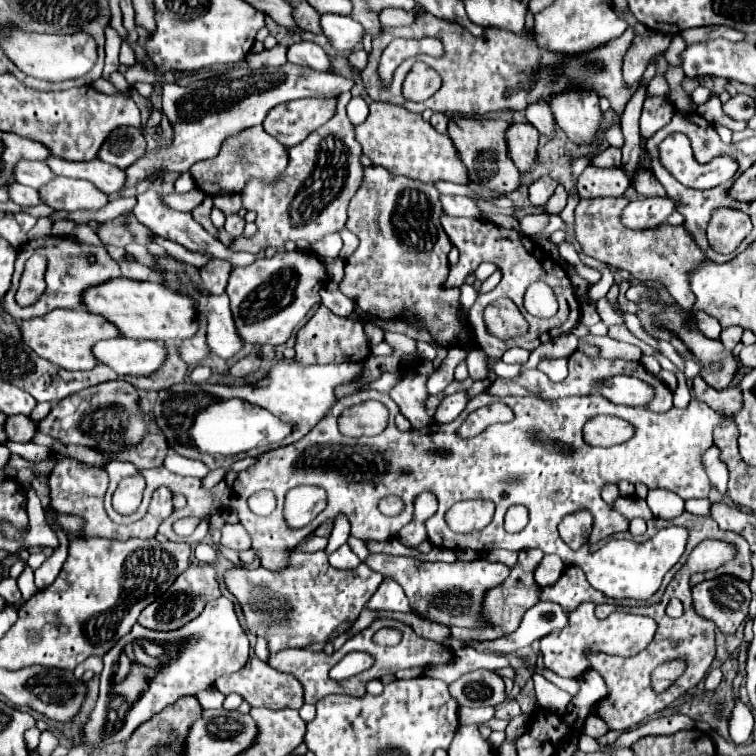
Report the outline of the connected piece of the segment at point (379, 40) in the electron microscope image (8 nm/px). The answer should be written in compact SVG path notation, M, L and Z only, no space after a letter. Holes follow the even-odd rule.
M422 11L416 15L414 23L408 27L382 27L372 37L372 55L368 59L368 67L362 71L362 81L366 87L366 93L372 101L388 101L396 105L404 105L412 113L422 113L424 109L432 109L436 113L450 113L450 115L486 115L490 111L498 109L512 109L520 111L530 107L532 103L544 101L550 103L554 95L560 95L570 89L582 89L582 91L594 91L598 97L606 97L612 105L612 111L622 115L626 103L630 97L638 91L640 81L634 85L628 85L622 79L622 57L628 47L628 29L612 41L606 41L604 45L580 53L580 55L560 55L554 51L548 51L540 47L532 35L530 29L524 29L522 33L512 33L498 27L486 27L482 37L472 37L462 25L438 19L428 11ZM424 37L436 37L444 43L444 57L434 59L428 55L416 55L400 63L400 67L394 73L392 87L388 91L382 91L378 85L376 67L380 61L382 51L388 47L392 39L424 39ZM416 61L426 61L438 75L442 77L442 87L424 103L412 103L402 97L402 79L406 77L408 69ZM552 75L564 75L564 79L552 83Z

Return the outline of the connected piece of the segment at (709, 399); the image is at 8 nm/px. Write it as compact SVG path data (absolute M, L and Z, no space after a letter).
M700 375L694 377L694 393L698 399L702 399L704 403L710 403L710 407L714 409L720 409L724 413L734 413L738 411L738 407L742 405L742 399L740 399L740 391L738 387L728 387L728 389L714 389L710 387Z

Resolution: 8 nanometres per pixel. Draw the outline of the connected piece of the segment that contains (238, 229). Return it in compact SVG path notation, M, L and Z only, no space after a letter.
M238 213L228 215L224 229L226 229L228 233L232 233L234 237L240 237L240 235L242 235L242 229L244 229L244 217L240 217Z

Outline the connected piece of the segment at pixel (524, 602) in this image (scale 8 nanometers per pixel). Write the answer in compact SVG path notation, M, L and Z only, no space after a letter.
M538 549L522 550L521 557L504 583L486 593L484 615L486 615L486 619L490 619L492 627L488 627L488 629L450 627L452 637L456 637L458 641L492 641L496 637L510 635L512 631L516 631L520 621L522 621L522 615L526 613L526 609L530 609L532 605L536 605L540 601L540 585L534 581L534 571L536 571L542 557L544 557L542 551Z

